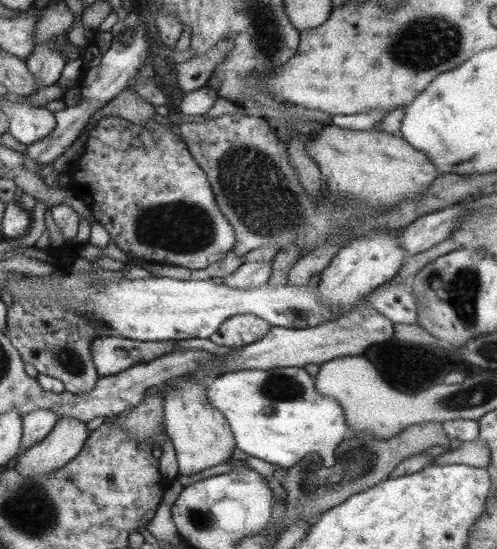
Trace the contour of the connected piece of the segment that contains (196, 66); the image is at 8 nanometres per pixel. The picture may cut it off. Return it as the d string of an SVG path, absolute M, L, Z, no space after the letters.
M222 41L206 54L194 56L184 63L176 63L176 79L184 93L192 92L208 85L216 65L232 50L230 41Z

